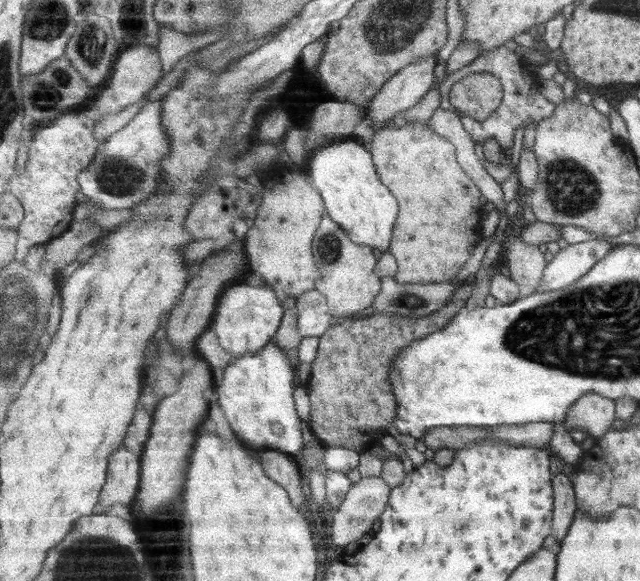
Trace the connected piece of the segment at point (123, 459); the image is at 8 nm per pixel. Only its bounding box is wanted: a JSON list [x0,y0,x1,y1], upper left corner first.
[95,444,141,514]

